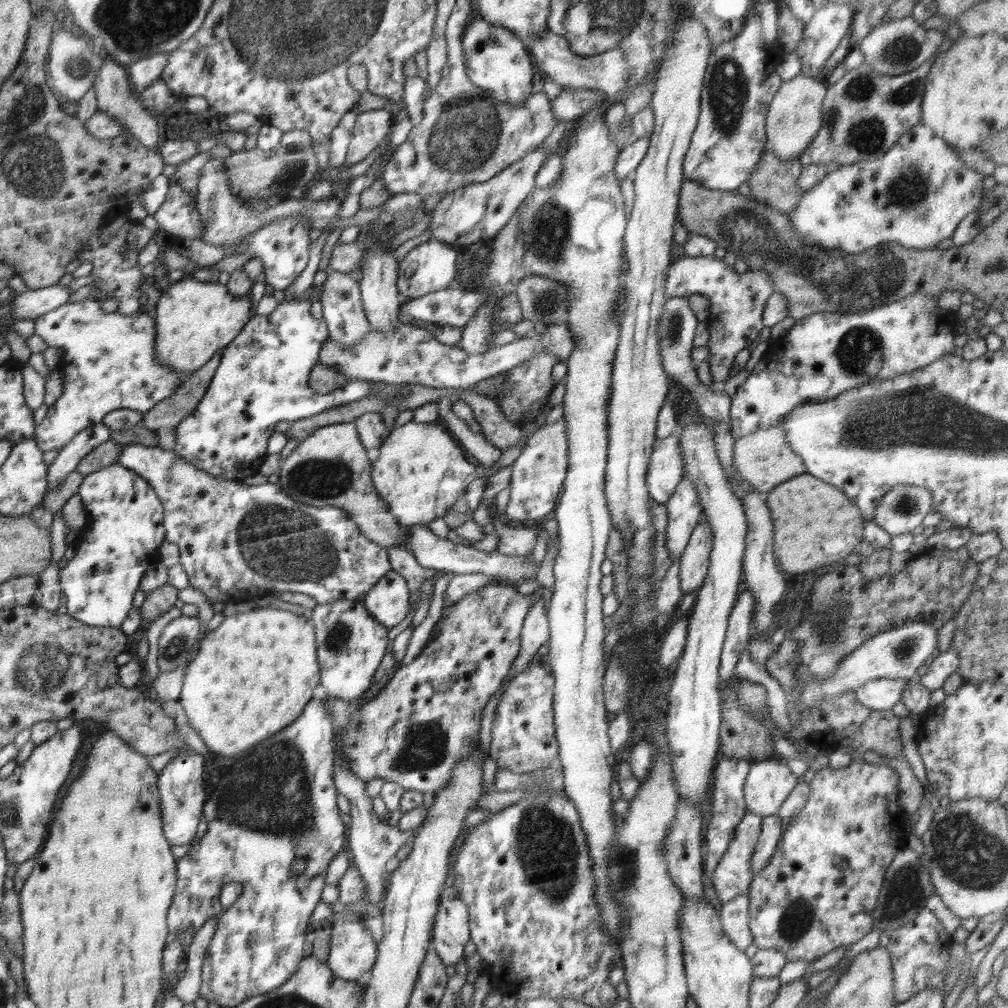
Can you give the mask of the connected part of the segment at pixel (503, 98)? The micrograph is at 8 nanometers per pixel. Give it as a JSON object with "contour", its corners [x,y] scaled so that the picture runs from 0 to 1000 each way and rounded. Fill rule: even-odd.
{"contour":[[[474,14],[460,30],[457,44],[462,73],[476,89],[487,90],[490,98],[511,105],[528,94],[528,74],[532,71],[528,69],[524,48],[504,28],[490,27]]]}

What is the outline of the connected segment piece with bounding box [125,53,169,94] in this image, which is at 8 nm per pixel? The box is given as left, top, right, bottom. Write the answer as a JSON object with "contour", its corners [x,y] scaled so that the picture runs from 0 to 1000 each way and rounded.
{"contour":[[[168,53],[147,56],[145,59],[124,65],[127,79],[134,93],[147,87],[155,77],[158,77],[167,63],[167,56]]]}

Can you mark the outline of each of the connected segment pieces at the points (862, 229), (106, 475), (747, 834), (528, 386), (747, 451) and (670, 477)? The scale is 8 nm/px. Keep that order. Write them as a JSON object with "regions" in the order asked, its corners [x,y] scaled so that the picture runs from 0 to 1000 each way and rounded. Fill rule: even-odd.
{"regions":[[[[913,121],[911,124],[903,127],[901,131],[898,131],[891,138],[891,141],[875,155],[869,156],[867,159],[832,165],[830,169],[819,173],[813,181],[810,181],[806,187],[800,188],[798,192],[796,192],[792,204],[783,212],[778,212],[777,215],[778,217],[784,217],[788,229],[796,233],[796,241],[800,241],[800,243],[813,243],[817,248],[835,247],[843,254],[851,250],[859,249],[867,243],[881,239],[893,241],[893,243],[899,246],[927,247],[930,242],[935,240],[936,236],[944,234],[946,228],[950,226],[950,221],[954,220],[954,217],[958,213],[961,213],[972,205],[977,192],[977,187],[975,186],[976,177],[977,174],[972,170],[956,164],[956,160],[950,156],[950,153],[944,148],[941,142],[936,137],[929,135],[921,124],[917,124]]],[[[116,459],[85,471],[77,490],[86,506],[87,518],[79,526],[79,547],[58,566],[59,583],[67,598],[66,609],[89,621],[119,624],[127,608],[133,605],[133,589],[140,581],[145,564],[152,561],[147,552],[153,550],[164,535],[161,498],[142,472]]],[[[744,806],[738,808],[734,817],[730,819],[730,827],[722,843],[708,862],[706,877],[716,896],[734,887],[741,887],[749,868],[744,862],[744,857],[755,828],[756,816],[757,810]]],[[[536,348],[536,350],[528,352],[524,358],[500,369],[502,371],[500,372],[500,388],[498,388],[498,393],[496,393],[494,400],[504,419],[514,422],[514,419],[522,413],[522,409],[532,399],[536,399],[538,395],[542,395],[542,393],[547,391],[552,381],[555,380],[554,377],[548,375],[548,367],[556,359],[558,359],[556,354],[550,354],[544,348]]],[[[774,423],[754,426],[729,436],[727,450],[727,462],[731,465],[735,478],[742,484],[758,490],[768,482],[800,468],[797,454],[787,448],[780,438],[780,430]]],[[[675,422],[659,436],[649,438],[641,470],[641,485],[646,495],[661,501],[679,470],[675,445]]]]}

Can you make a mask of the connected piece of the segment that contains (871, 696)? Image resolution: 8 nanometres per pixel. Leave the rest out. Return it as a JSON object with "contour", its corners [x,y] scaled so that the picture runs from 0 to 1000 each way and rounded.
{"contour":[[[873,672],[851,682],[847,689],[851,696],[867,704],[884,703],[895,694],[895,687],[903,677],[899,672]]]}

